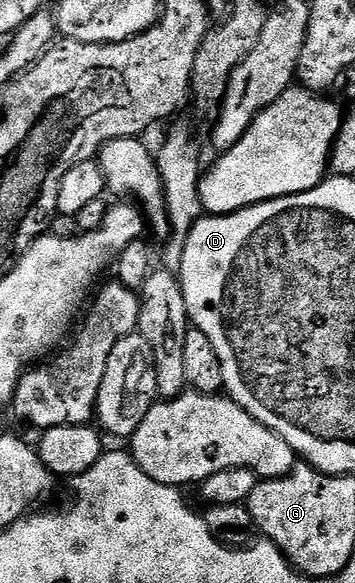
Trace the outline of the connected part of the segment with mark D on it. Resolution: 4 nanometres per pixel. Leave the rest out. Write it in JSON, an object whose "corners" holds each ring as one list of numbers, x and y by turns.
{"corners":[[262,201,258,205,249,205,248,208,241,209,239,213,203,215,191,227,190,233,186,236,188,247,180,249,180,257,182,257,180,278,189,320,192,322,193,328,208,335,208,343,214,345,216,355,220,359,222,384,227,394,231,391,240,391,236,387,240,387,244,383,244,367,242,367,242,363,236,361,240,355,230,347,230,343,226,339,226,331,222,327,222,317,220,317,222,287,226,287,226,279,230,275,230,263,232,263,234,255,238,253,244,239,252,233,252,229,256,229,264,221,264,217,270,217,288,207,292,207,292,205,277,205,275,201]]}

